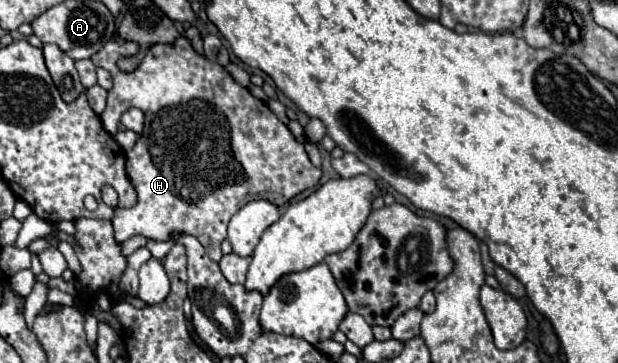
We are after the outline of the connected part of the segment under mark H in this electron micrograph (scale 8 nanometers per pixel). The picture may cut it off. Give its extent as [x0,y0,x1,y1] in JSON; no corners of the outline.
[91,37,321,263]

